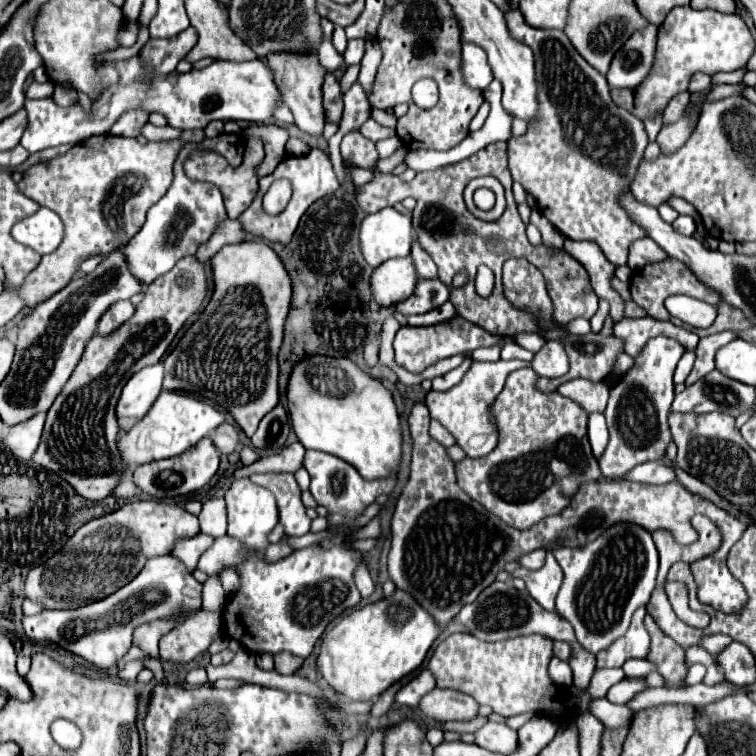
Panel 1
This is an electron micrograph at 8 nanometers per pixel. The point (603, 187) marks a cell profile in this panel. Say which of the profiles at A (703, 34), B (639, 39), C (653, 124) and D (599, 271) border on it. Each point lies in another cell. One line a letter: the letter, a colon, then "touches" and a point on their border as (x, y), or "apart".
A: touches (622, 107)
B: touches (607, 82)
C: touches (645, 129)
D: touches (598, 247)

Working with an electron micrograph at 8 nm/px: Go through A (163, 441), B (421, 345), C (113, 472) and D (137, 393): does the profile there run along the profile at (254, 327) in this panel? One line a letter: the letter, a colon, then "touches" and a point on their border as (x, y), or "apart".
A: touches (195, 396)
B: apart
C: touches (209, 297)
D: touches (163, 374)

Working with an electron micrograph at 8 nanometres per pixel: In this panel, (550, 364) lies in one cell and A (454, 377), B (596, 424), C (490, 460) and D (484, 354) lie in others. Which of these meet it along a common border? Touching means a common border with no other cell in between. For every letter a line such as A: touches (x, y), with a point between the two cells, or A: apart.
A: apart
B: apart
C: touches (534, 371)
D: apart

